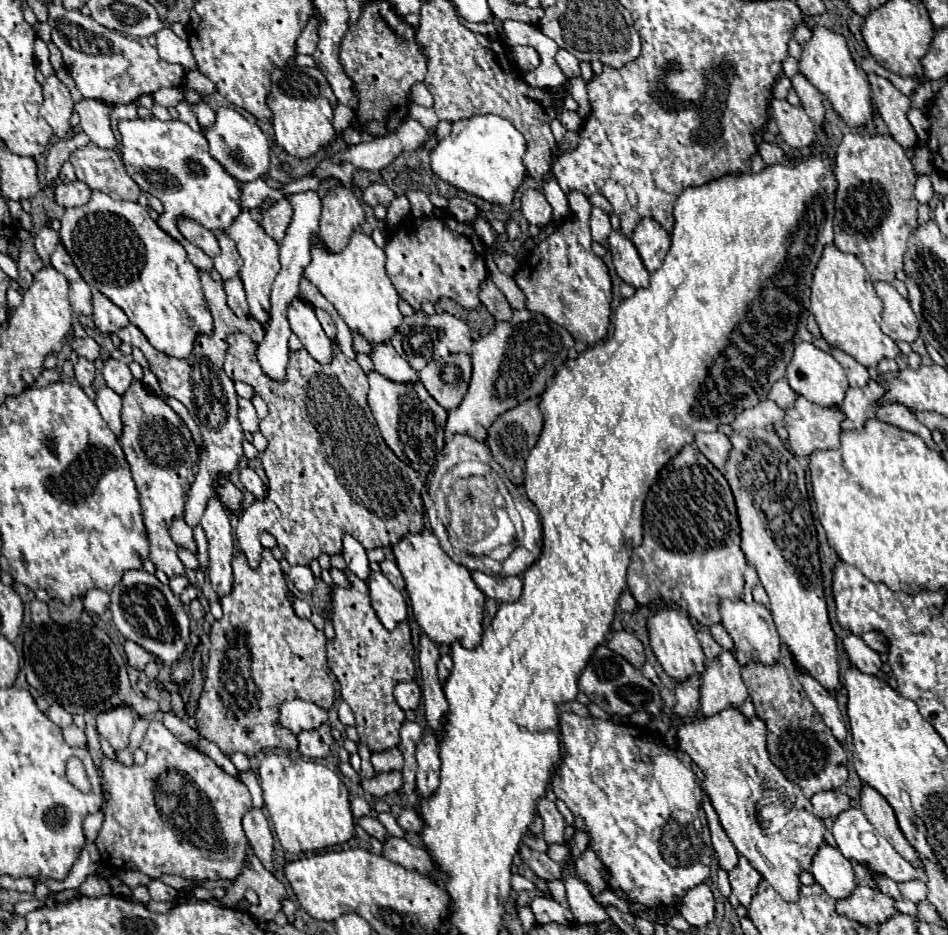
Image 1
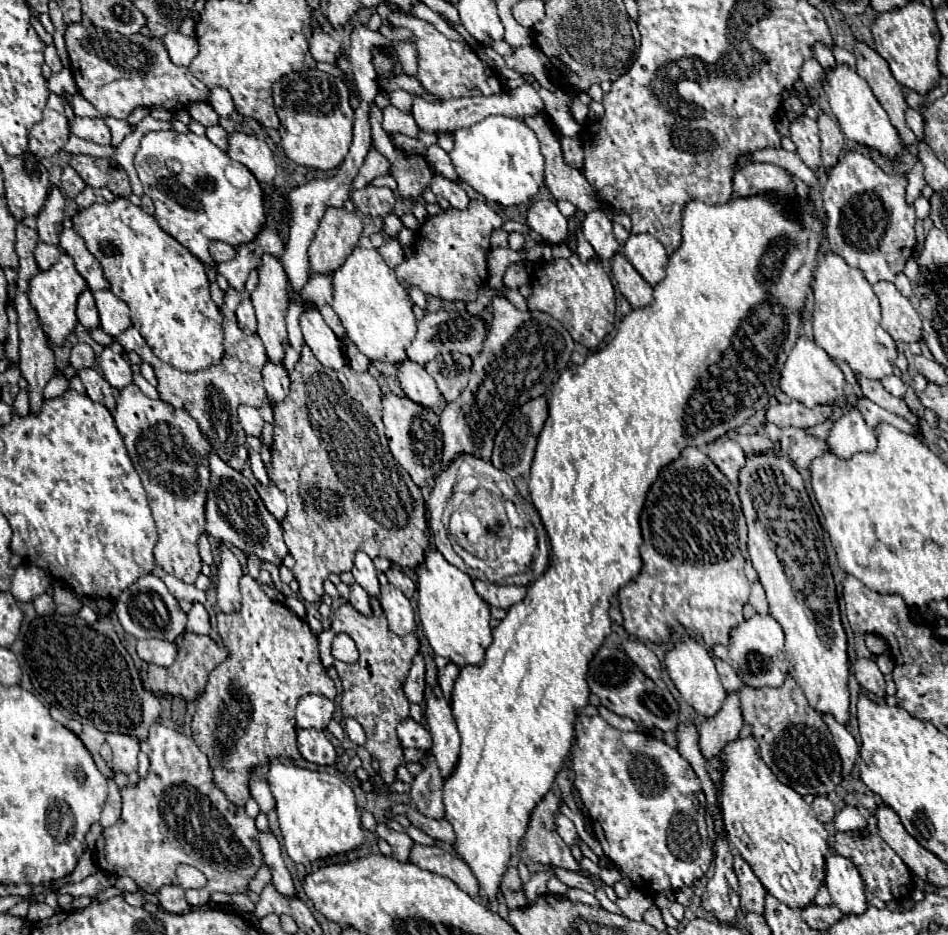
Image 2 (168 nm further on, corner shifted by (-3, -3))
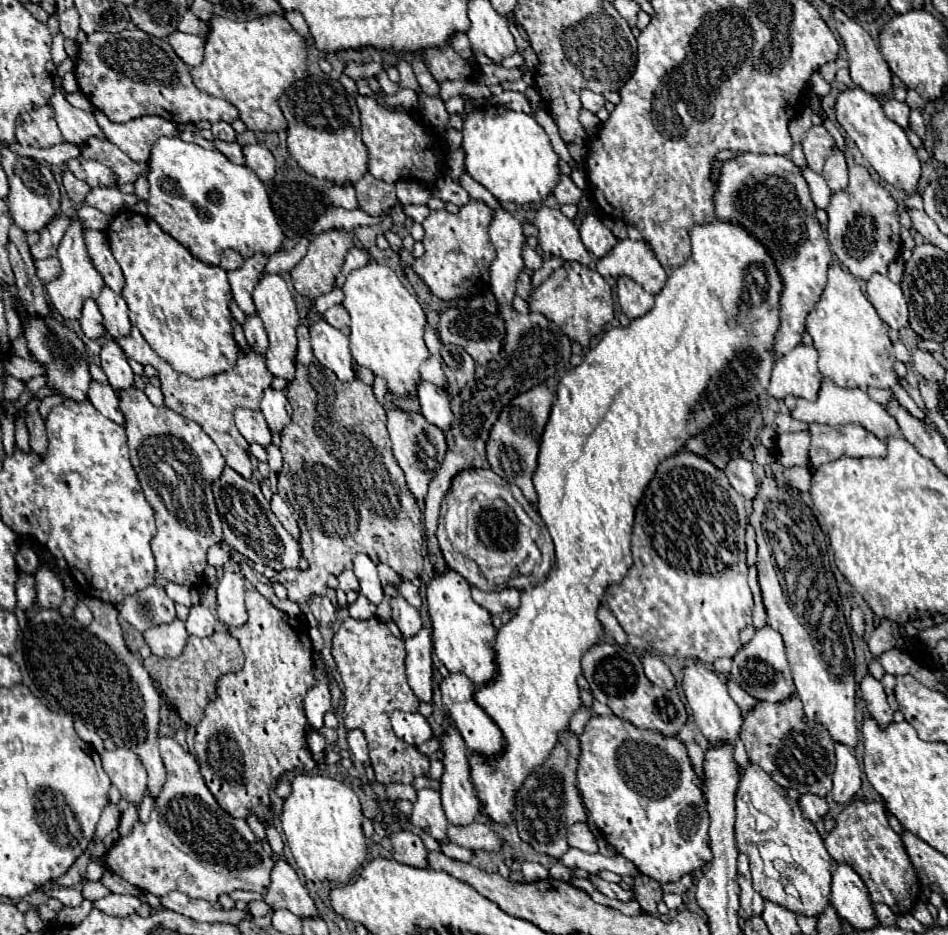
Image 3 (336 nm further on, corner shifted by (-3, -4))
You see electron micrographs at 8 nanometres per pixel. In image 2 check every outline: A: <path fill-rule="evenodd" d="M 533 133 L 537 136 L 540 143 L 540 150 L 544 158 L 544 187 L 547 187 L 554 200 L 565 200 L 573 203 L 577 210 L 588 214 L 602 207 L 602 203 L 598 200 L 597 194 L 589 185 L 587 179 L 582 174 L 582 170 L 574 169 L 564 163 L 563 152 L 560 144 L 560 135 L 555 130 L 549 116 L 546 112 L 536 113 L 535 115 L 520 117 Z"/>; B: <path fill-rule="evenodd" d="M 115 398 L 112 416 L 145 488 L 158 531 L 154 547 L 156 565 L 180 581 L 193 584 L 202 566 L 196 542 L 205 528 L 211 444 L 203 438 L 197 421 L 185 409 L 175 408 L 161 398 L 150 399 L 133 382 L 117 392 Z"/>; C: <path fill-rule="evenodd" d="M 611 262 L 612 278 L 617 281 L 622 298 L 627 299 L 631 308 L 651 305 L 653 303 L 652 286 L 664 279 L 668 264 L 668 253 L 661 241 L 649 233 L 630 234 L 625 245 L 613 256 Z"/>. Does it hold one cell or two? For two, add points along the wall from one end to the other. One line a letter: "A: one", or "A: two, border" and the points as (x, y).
A: one
B: one
C: two, border (619, 252), (635, 269), (651, 286)

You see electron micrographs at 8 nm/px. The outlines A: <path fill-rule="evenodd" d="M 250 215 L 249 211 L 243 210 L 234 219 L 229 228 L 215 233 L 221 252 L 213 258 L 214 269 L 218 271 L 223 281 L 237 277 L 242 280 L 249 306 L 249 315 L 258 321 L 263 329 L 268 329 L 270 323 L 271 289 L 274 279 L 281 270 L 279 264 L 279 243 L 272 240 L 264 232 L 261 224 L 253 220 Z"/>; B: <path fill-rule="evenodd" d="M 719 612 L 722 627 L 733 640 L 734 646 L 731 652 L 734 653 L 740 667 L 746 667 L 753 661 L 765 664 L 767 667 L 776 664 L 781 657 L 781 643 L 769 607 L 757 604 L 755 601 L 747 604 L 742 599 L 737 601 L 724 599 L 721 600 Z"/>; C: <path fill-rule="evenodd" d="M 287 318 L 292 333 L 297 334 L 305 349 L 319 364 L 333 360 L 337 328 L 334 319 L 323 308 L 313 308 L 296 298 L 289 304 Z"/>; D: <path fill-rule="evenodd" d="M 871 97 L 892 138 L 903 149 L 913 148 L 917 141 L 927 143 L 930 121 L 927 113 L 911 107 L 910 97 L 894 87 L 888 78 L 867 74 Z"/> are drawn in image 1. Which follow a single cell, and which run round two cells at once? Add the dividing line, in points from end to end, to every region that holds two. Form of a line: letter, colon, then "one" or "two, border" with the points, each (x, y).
A: two, border (225, 231), (235, 243), (242, 261), (239, 276)
B: one
C: two, border (315, 309), (314, 313), (323, 332), (333, 342)
D: two, border (910, 106), (906, 116), (917, 140)

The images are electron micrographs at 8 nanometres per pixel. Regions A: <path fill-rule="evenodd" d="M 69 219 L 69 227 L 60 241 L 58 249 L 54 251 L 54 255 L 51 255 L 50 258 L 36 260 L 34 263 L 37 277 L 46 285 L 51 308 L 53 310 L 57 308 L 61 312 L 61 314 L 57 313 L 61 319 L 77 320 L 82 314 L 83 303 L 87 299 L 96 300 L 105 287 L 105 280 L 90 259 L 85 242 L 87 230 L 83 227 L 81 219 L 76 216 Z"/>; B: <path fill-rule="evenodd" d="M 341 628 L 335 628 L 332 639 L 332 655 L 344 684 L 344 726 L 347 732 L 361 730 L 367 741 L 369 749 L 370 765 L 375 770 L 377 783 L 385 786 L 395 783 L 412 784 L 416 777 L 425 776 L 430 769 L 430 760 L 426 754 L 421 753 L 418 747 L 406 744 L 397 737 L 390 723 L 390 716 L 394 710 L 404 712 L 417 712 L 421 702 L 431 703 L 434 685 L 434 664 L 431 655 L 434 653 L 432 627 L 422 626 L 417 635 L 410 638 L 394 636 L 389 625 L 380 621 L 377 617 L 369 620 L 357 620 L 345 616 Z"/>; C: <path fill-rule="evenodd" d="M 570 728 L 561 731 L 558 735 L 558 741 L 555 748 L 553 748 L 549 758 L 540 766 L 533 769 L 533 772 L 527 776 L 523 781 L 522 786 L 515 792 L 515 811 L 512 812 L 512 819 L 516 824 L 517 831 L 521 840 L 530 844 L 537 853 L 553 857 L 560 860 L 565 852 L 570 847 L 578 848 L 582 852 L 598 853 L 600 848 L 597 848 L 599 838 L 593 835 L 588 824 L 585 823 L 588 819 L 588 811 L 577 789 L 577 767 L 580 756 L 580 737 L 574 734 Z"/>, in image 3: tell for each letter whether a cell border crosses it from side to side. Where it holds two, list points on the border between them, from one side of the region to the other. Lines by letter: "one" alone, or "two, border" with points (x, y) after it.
A: two, border (54, 255), (60, 264), (61, 271), (55, 279), (45, 284)
B: two, border (404, 639), (404, 674), (406, 682), (420, 702)
C: two, border (584, 822), (573, 823), (566, 830), (565, 837), (569, 847)

